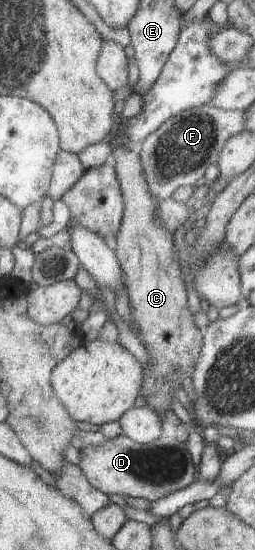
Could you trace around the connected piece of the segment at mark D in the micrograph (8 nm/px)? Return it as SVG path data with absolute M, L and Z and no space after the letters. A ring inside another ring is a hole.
M122 434L102 445L86 446L81 450L81 459L80 469L98 491L123 498L144 498L149 502L164 499L192 485L197 471L187 443L177 441L176 437L161 437L155 442L139 444Z

